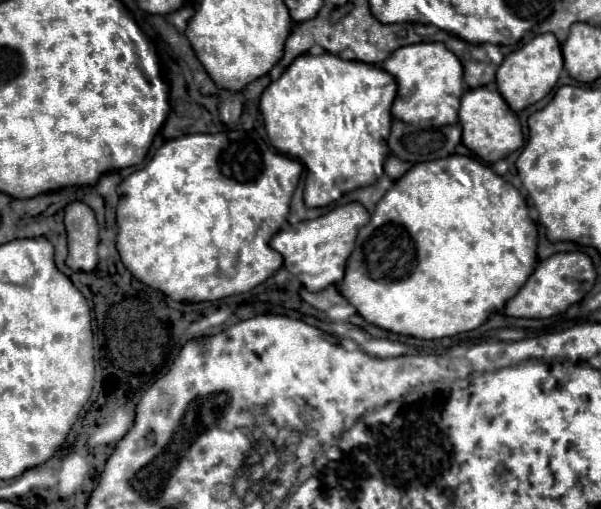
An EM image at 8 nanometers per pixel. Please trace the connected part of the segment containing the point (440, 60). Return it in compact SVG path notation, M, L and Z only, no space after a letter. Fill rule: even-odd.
M415 43L395 49L383 69L397 81L397 97L391 115L399 121L419 127L443 127L457 123L459 101L463 95L463 67L459 59L443 43Z

